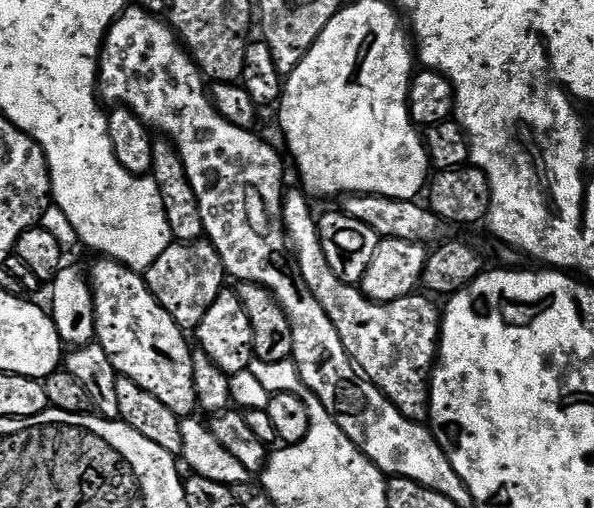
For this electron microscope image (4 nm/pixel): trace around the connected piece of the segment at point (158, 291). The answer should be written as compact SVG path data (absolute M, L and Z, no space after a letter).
M209 240L171 241L170 246L157 257L156 264L144 272L144 277L152 296L156 296L164 312L168 312L168 316L172 316L172 320L176 320L176 324L186 332L193 331L200 320L204 320L208 308L212 308L216 296L220 296L228 282L224 264Z

